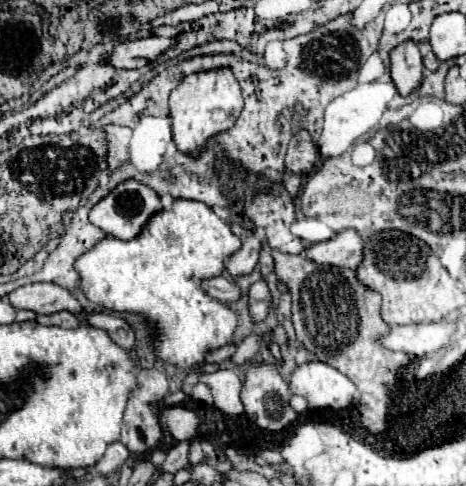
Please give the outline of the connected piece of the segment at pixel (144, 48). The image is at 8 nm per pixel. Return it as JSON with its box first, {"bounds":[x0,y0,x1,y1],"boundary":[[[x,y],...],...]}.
{"bounds":[104,38,176,68],"boundary":[[[140,38],[132,42],[122,42],[114,46],[110,56],[104,60],[114,68],[142,68],[158,58],[166,48],[170,48],[176,40],[174,38]]]}

